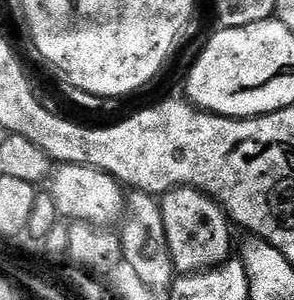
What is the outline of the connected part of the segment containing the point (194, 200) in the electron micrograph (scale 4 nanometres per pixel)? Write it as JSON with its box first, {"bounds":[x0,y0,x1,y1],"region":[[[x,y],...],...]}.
{"bounds":[160,188,232,273],"region":[[[174,188],[161,197],[160,203],[164,234],[168,234],[168,250],[172,254],[175,273],[207,272],[209,268],[217,268],[231,259],[232,224],[221,204],[211,196],[205,196],[194,188]]]}

